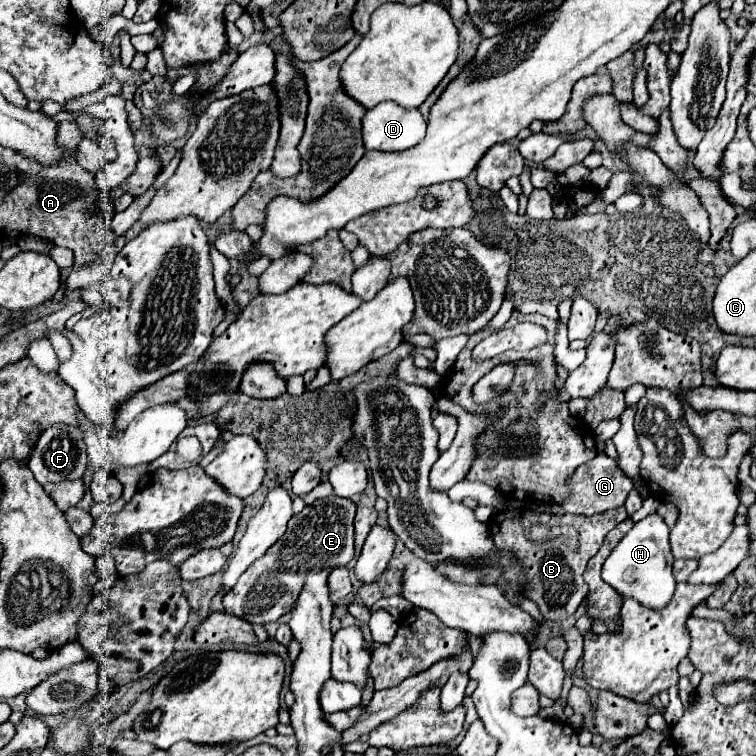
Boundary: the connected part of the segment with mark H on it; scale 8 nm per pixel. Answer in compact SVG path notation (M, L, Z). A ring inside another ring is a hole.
M650 514L636 522L634 528L618 542L602 566L602 580L608 582L622 598L636 598L642 606L662 610L674 596L676 580L672 574L670 528L660 514Z

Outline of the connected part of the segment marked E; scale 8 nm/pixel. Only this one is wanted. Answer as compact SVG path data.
M336 494L308 504L300 514L290 518L286 534L272 548L268 548L262 558L252 562L252 566L248 566L248 570L238 578L236 586L222 600L224 610L250 624L278 622L284 614L292 612L296 598L300 596L300 590L304 588L304 578L310 572L346 566L354 558L354 516L356 516L356 502L352 502L350 498L340 498Z

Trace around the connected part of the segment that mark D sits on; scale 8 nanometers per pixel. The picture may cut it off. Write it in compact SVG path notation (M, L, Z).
M382 102L362 118L362 138L366 150L400 152L424 140L426 120L418 108L406 110L396 102Z

